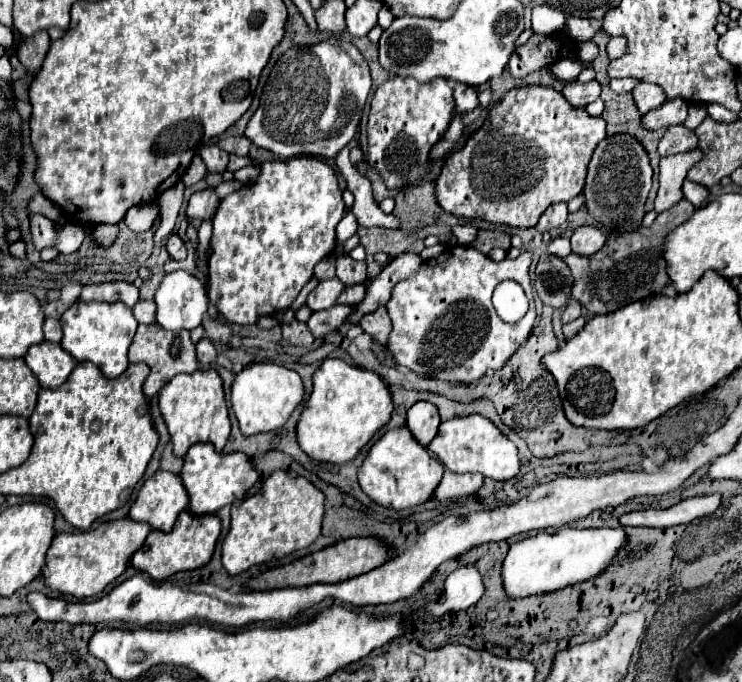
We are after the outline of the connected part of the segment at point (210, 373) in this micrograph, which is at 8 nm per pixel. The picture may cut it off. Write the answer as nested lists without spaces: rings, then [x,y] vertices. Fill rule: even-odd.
[[[214,369],[176,375],[158,395],[158,405],[168,425],[174,453],[178,457],[184,457],[194,443],[212,443],[218,451],[222,451],[222,447],[226,445],[230,437],[230,417],[222,389],[222,379]]]

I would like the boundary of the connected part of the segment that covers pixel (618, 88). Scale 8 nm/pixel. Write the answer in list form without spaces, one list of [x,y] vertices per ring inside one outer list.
[[[612,79],[612,89],[616,91],[616,93],[630,93],[638,83],[642,83],[640,79]]]

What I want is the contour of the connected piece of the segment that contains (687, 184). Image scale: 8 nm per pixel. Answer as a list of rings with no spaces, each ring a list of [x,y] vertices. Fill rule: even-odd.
[[[688,179],[684,181],[682,191],[684,191],[684,197],[686,197],[692,205],[696,205],[696,207],[702,207],[702,205],[706,203],[706,199],[708,199],[708,189],[702,187],[702,185],[698,185],[698,183],[692,183],[692,181],[688,181]]]

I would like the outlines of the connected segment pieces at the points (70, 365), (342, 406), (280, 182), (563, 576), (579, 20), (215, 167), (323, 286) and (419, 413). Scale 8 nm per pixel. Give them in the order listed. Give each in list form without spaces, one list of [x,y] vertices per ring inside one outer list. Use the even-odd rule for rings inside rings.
[[[38,343],[24,355],[26,365],[36,375],[42,387],[60,387],[76,367],[76,359],[60,343]]]
[[[326,359],[314,373],[314,389],[308,403],[302,409],[302,415],[296,427],[300,449],[314,461],[344,465],[352,461],[358,455],[358,451],[390,421],[392,411],[394,411],[392,395],[378,373],[348,365],[342,359]]]
[[[294,157],[262,165],[262,173],[252,185],[224,197],[212,219],[212,251],[208,257],[208,297],[218,311],[240,325],[256,323],[258,315],[280,313],[290,307],[300,289],[312,279],[314,267],[336,249],[334,229],[344,215],[342,191],[332,167],[314,157]]]
[[[564,527],[554,535],[538,533],[510,545],[510,551],[502,565],[502,587],[508,599],[524,599],[542,593],[556,593],[578,583],[594,581],[604,575],[608,567],[620,557],[628,545],[628,537],[622,529],[570,529]]]
[[[572,15],[566,19],[566,27],[570,31],[570,37],[578,43],[592,39],[596,33],[604,33],[602,27],[596,25],[594,21],[584,19],[584,17],[572,17]]]
[[[208,145],[200,149],[200,157],[208,169],[208,173],[224,173],[228,165],[228,153],[218,149],[216,145]]]
[[[328,279],[328,281],[320,281],[318,287],[308,295],[306,305],[312,311],[324,311],[336,305],[336,299],[340,297],[340,293],[344,291],[342,281],[338,279]]]
[[[418,401],[414,407],[408,409],[408,421],[406,421],[406,425],[412,431],[412,435],[416,437],[416,441],[420,445],[428,447],[428,443],[436,437],[438,427],[440,427],[438,409],[432,403]]]

